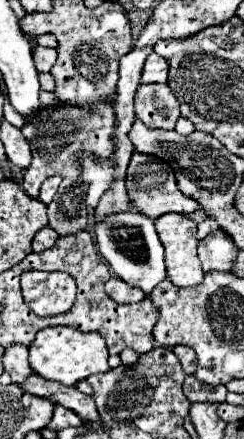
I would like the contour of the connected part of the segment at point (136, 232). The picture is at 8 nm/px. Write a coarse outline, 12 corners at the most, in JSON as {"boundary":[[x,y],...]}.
{"boundary":[[129,211],[95,225],[113,273],[147,295],[167,277],[149,217]]}

